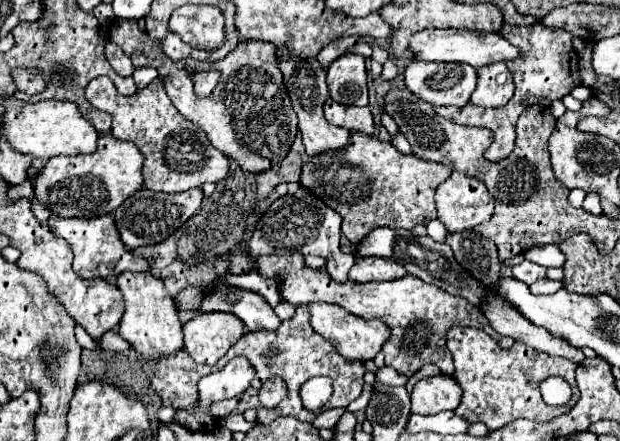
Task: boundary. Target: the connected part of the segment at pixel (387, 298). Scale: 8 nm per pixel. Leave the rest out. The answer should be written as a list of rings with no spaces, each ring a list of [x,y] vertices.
[[[289,254],[289,256],[263,256],[255,260],[257,270],[263,270],[263,274],[283,274],[283,300],[291,302],[293,306],[299,304],[313,304],[313,302],[327,302],[337,304],[345,308],[347,312],[371,320],[379,318],[391,328],[391,338],[383,346],[385,364],[395,368],[399,374],[413,376],[421,366],[435,364],[445,376],[453,374],[453,360],[445,346],[445,334],[453,326],[473,326],[483,332],[487,332],[493,340],[499,342],[501,348],[511,348],[513,338],[505,338],[497,334],[483,312],[477,306],[471,306],[465,298],[451,296],[445,290],[439,290],[439,286],[431,286],[423,282],[421,278],[413,278],[411,274],[391,280],[391,282],[367,282],[367,284],[353,284],[347,282],[335,282],[329,278],[327,270],[313,270],[305,266],[305,258],[301,254]]]

